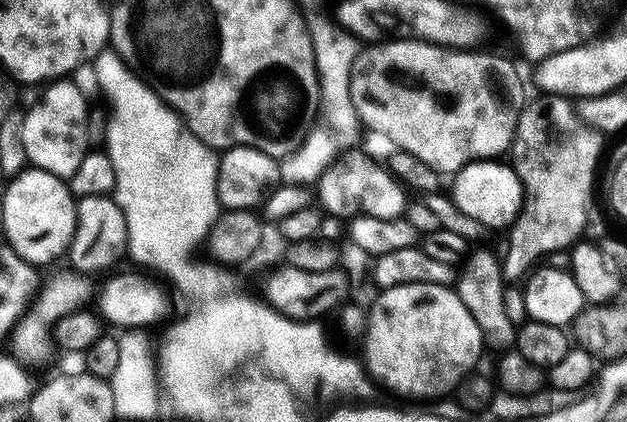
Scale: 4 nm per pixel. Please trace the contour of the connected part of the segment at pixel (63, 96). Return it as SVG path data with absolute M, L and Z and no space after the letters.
M52 81L43 88L40 100L29 111L23 112L24 120L20 126L22 145L28 163L35 170L54 173L62 180L68 180L82 165L82 157L90 150L88 133L88 103L80 92L80 87L72 81Z

